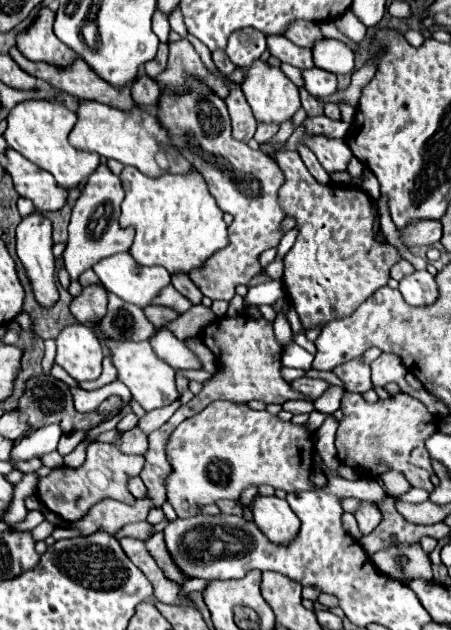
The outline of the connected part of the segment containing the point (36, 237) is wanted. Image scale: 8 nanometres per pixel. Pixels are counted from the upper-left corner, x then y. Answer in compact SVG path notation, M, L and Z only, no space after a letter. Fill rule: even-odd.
M38 212L22 218L22 222L18 224L18 230L16 230L16 254L26 270L26 276L30 280L36 302L42 308L50 308L60 296L56 290L56 278L54 278L56 264L54 264L54 254L52 254L52 224L50 224L50 220L46 220Z

